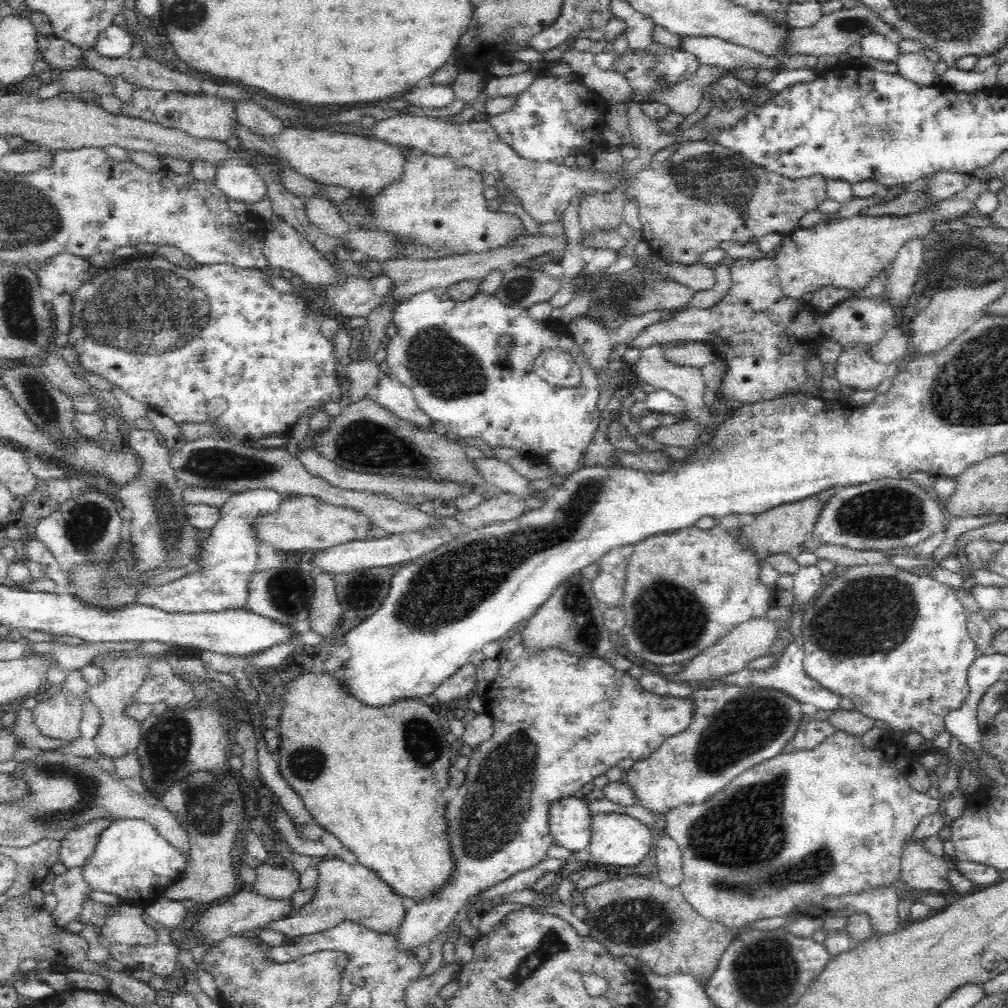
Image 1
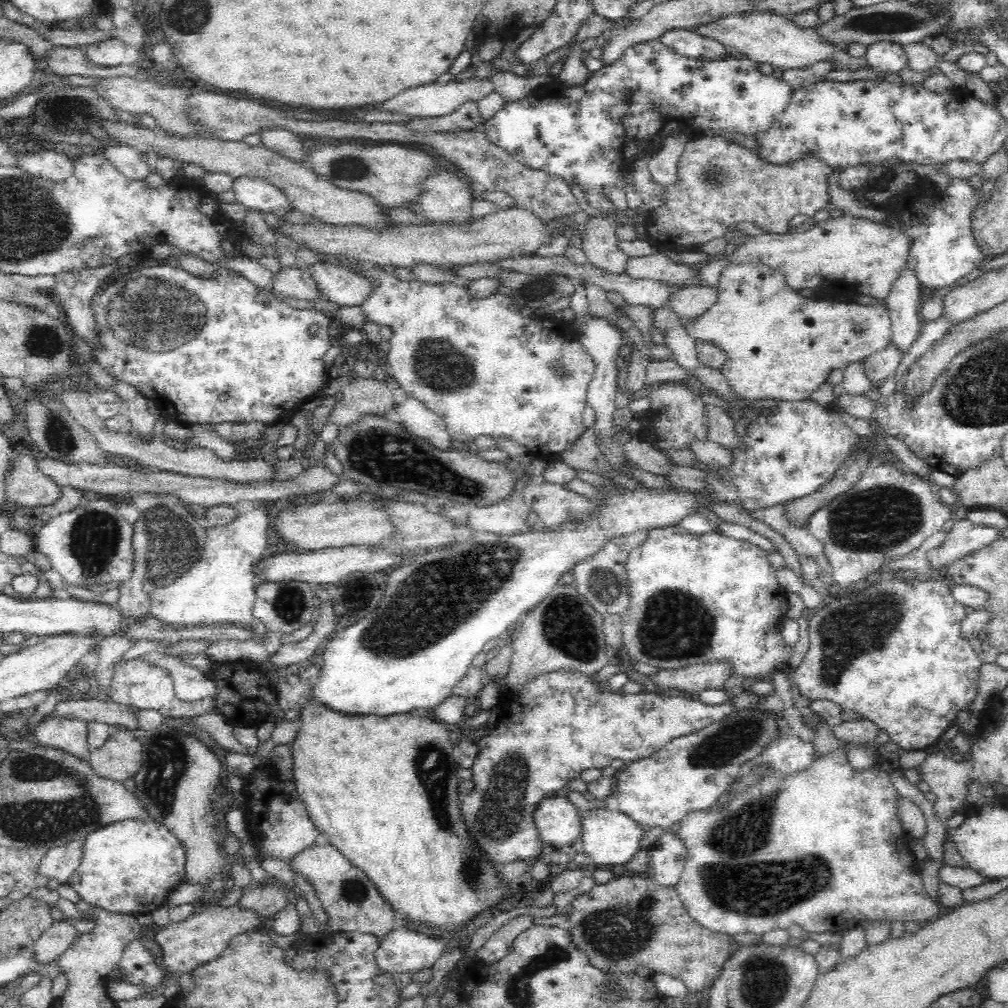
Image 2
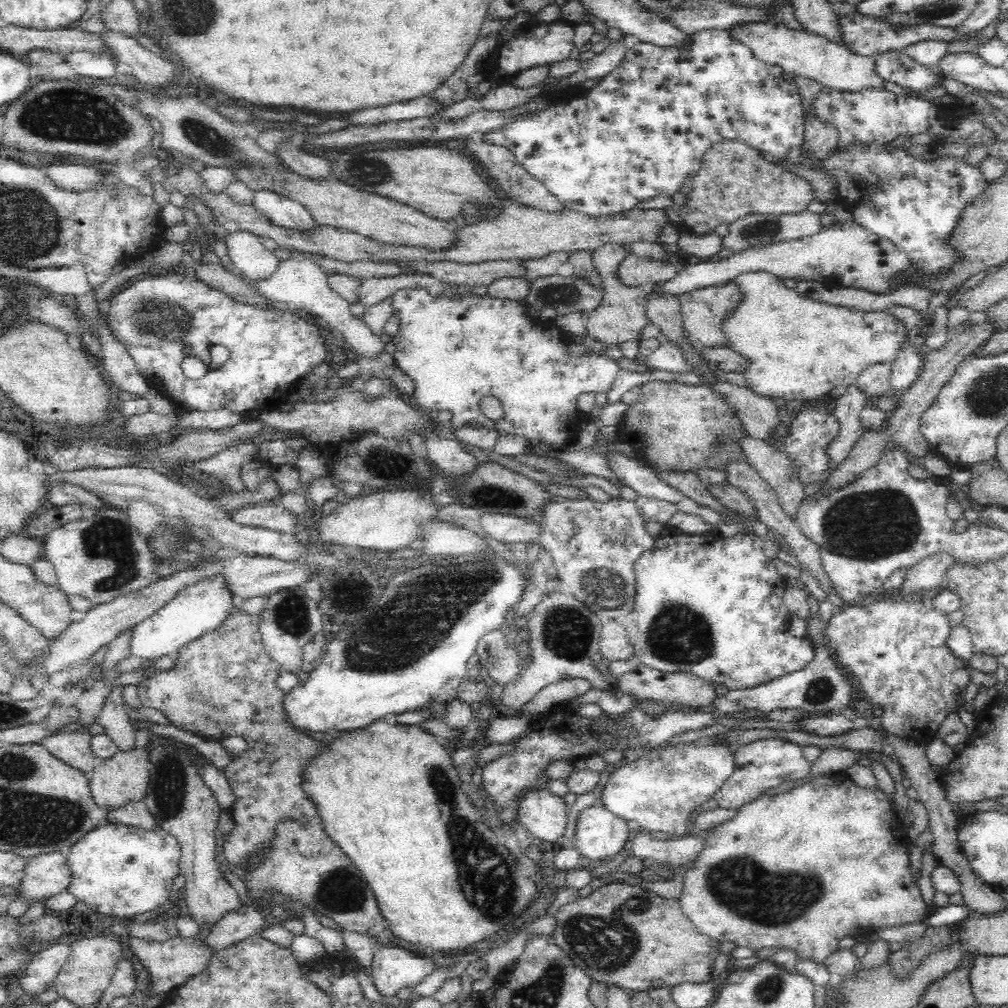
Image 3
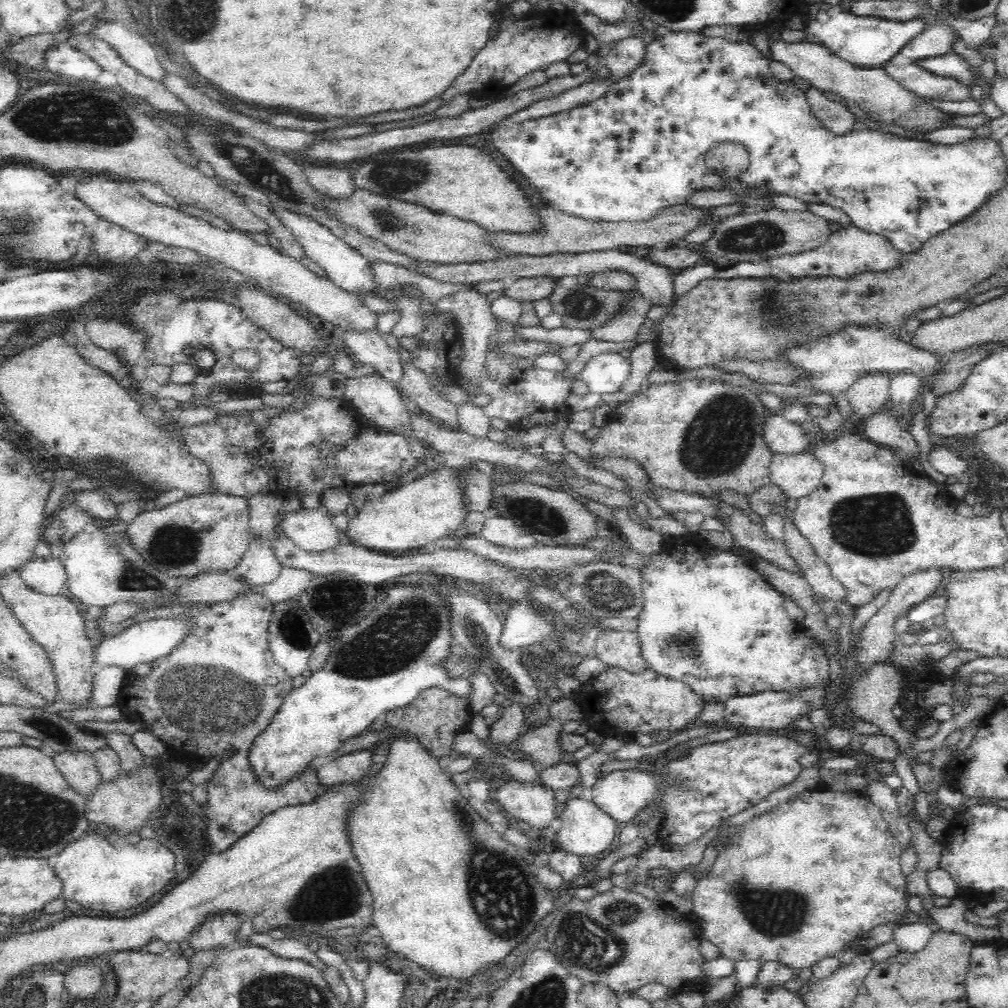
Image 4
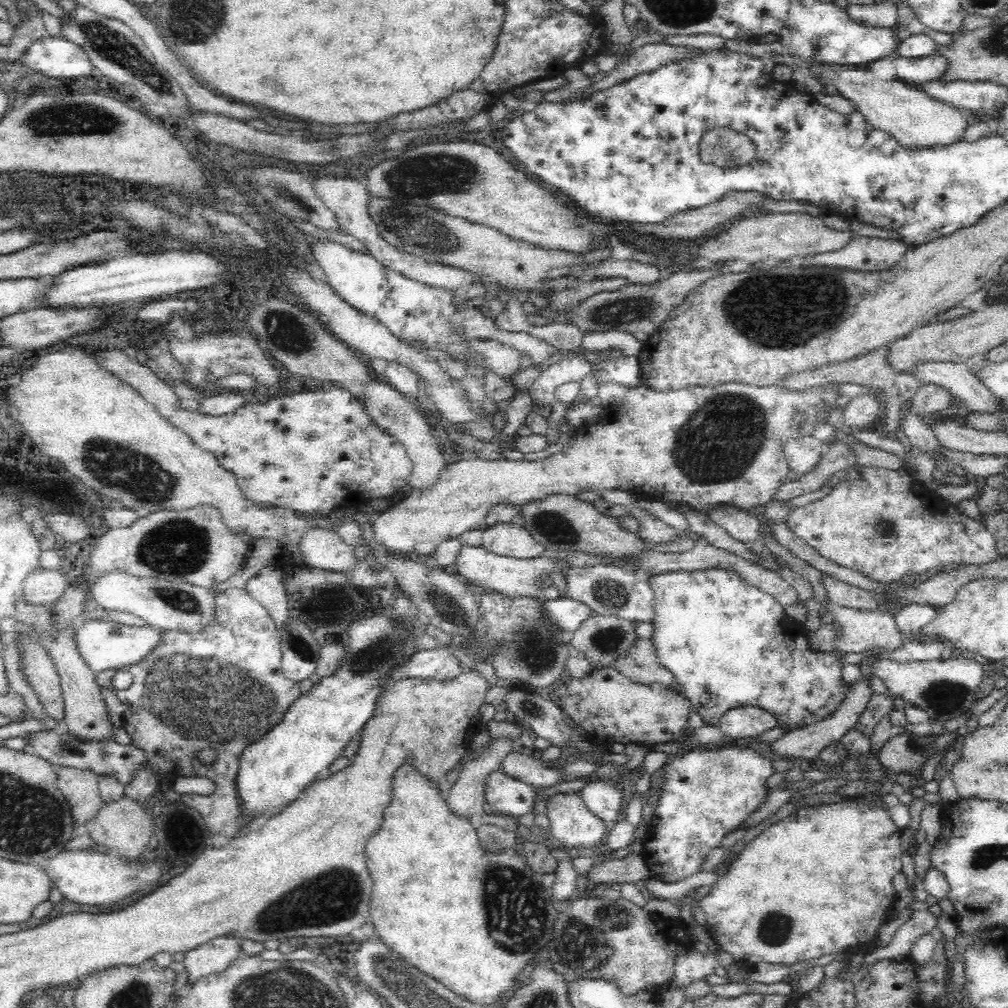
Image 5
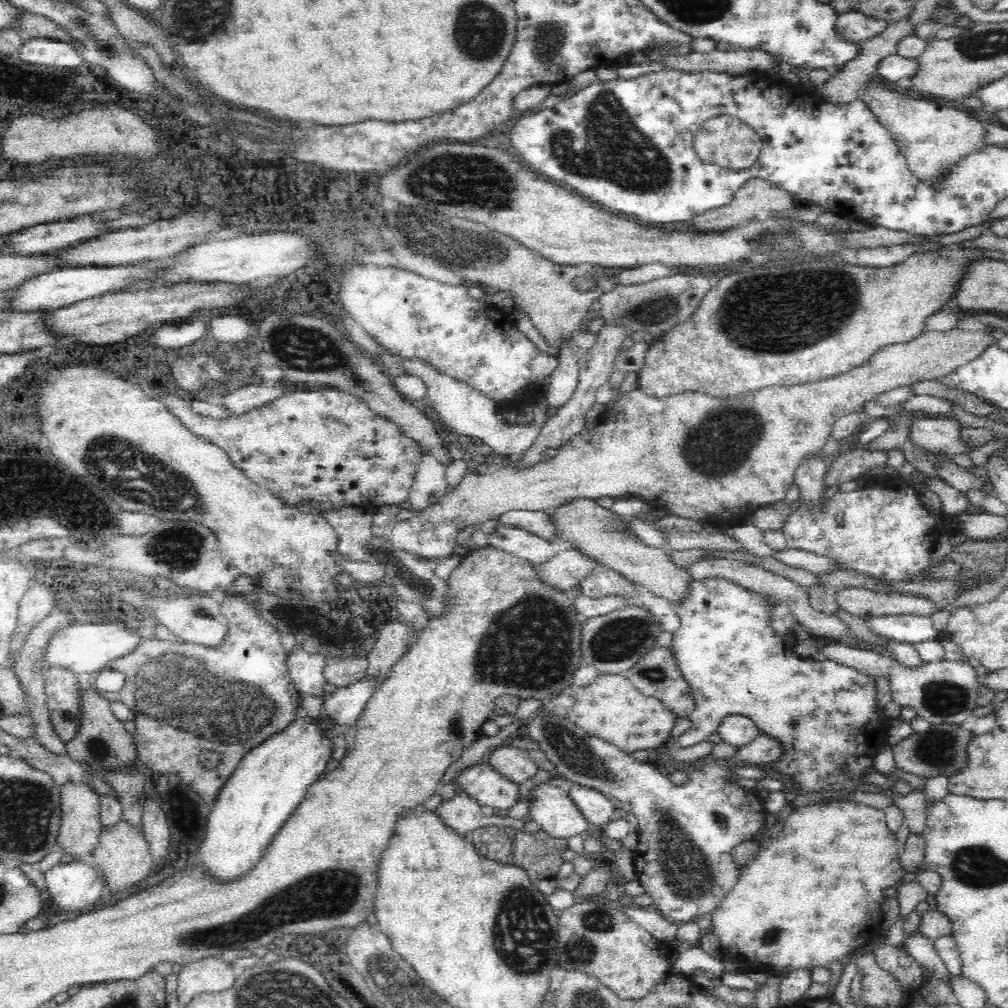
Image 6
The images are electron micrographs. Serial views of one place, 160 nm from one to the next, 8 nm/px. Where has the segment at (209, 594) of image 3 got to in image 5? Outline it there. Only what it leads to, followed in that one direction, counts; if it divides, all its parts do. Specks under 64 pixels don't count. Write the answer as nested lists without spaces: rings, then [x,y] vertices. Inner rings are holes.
[[[89,620],[76,630],[76,643],[88,667],[97,674],[104,670],[122,669],[142,662],[160,646],[162,634],[162,630],[143,623],[140,626],[120,626],[112,622]]]

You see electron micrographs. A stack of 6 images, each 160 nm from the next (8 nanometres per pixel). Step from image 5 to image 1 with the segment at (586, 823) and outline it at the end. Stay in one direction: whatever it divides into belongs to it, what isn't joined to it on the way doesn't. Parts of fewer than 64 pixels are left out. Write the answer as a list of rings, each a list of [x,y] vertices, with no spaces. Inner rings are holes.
[[[598,813],[592,816],[592,836],[588,846],[590,864],[611,864],[614,866],[636,866],[648,856],[654,847],[652,830],[633,816],[614,813]]]

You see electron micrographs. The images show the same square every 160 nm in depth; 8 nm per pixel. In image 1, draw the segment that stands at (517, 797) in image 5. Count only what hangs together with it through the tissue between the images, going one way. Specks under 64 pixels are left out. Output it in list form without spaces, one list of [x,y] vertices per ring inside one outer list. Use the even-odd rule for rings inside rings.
[[[575,796],[556,800],[548,816],[553,840],[571,853],[587,850],[592,836],[592,816],[587,800]]]

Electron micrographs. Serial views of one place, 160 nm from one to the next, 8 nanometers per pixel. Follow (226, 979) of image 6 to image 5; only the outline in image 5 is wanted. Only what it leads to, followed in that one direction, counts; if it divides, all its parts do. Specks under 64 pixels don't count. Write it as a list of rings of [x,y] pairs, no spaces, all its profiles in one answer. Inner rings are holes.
[[[218,936],[206,944],[185,952],[183,964],[188,977],[196,984],[201,976],[228,968],[230,962],[243,956],[239,939],[234,936]]]

